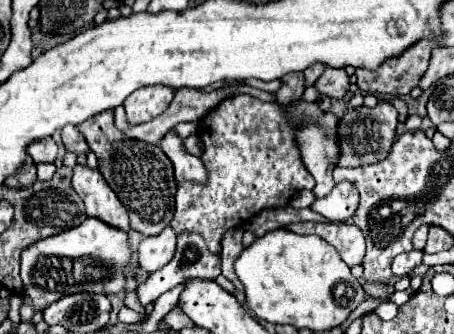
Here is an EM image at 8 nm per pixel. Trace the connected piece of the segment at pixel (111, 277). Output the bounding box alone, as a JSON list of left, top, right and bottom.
[20,218,128,312]

